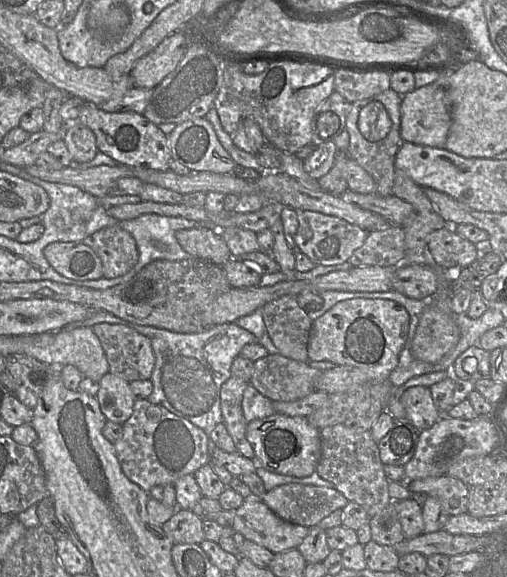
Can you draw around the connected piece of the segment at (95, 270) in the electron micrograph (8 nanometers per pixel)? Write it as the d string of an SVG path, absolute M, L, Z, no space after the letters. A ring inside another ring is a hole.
M83 241L52 242L45 247L44 256L58 273L67 278L96 280L104 277L101 259Z

